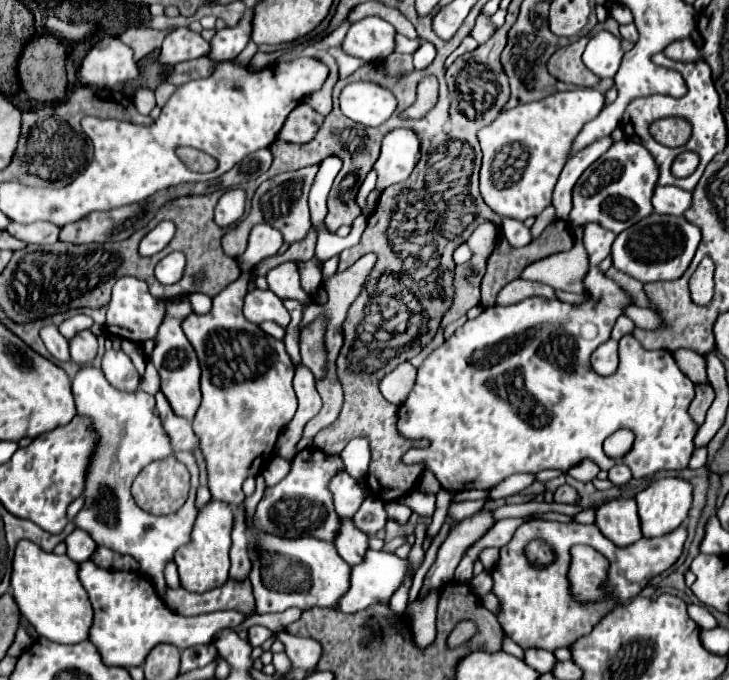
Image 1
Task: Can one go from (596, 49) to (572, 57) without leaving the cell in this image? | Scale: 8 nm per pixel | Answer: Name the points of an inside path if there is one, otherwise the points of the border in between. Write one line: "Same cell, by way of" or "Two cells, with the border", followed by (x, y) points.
Two cells, with the border (590, 36), (583, 54), (583, 62), (592, 73), (601, 77), (601, 79)

